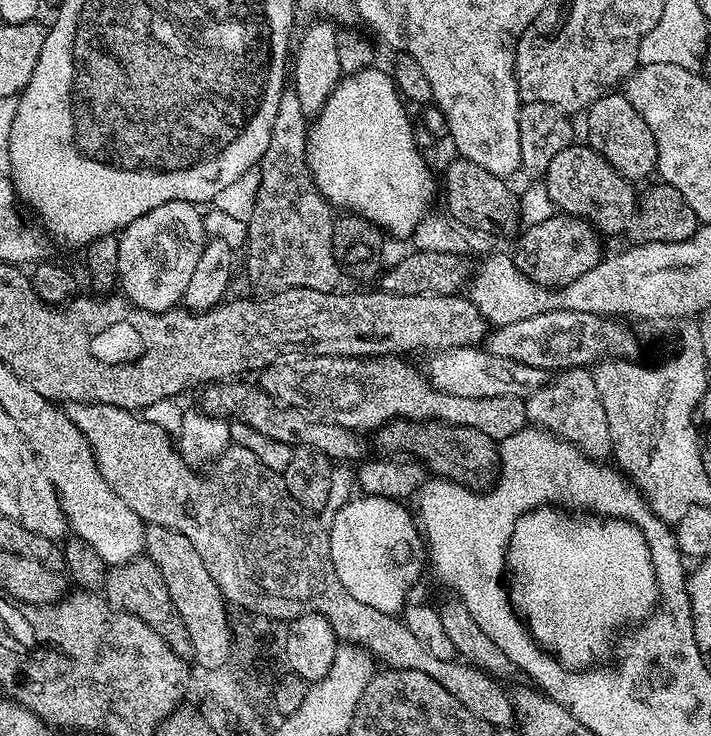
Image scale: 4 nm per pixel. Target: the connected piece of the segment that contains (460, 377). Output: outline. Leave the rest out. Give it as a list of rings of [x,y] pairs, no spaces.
[[[468,345],[466,347],[452,347],[450,350],[437,352],[429,360],[430,366],[426,368],[432,387],[437,391],[452,393],[458,397],[478,397],[481,394],[487,399],[494,399],[500,396],[519,396],[526,398],[535,388],[540,388],[546,382],[545,369],[535,368],[534,366],[526,366],[522,362],[514,362],[510,358],[502,358],[498,354]]]

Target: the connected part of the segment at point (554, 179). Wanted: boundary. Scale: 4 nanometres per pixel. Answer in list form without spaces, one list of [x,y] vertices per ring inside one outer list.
[[[573,142],[570,146],[566,146],[566,150],[558,150],[558,154],[554,154],[554,158],[548,160],[548,168],[542,173],[542,183],[544,189],[550,194],[553,209],[587,220],[600,234],[605,234],[604,232],[623,233],[628,227],[628,221],[636,212],[637,189],[632,189],[635,187],[620,173],[614,171],[610,162],[606,162],[606,158],[599,156],[584,142]]]

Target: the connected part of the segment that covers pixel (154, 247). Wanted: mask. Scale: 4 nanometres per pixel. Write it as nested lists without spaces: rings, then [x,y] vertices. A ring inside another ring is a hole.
[[[171,200],[162,206],[154,206],[154,210],[142,214],[142,218],[134,218],[134,222],[130,222],[119,233],[119,287],[132,303],[151,312],[165,312],[167,308],[177,307],[183,301],[186,286],[198,267],[198,258],[202,258],[202,250],[206,243],[204,220],[200,217],[200,211],[197,205],[188,204],[185,200]]]

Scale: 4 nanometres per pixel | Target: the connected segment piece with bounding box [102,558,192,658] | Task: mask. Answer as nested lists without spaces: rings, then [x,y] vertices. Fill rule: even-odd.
[[[137,558],[125,564],[115,565],[109,571],[107,580],[104,581],[102,592],[112,607],[146,622],[146,626],[150,626],[150,630],[157,632],[178,655],[185,658],[191,657],[190,634],[180,621],[174,602],[170,598],[170,590],[166,590],[166,582],[152,560]]]

